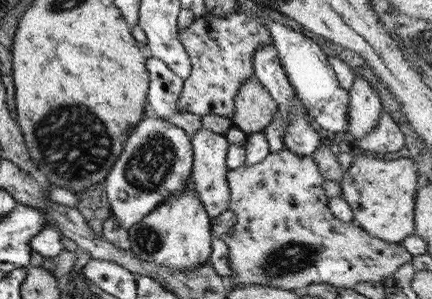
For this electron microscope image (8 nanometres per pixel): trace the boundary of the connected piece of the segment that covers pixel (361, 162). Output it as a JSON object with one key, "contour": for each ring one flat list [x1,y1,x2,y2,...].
{"contour":[[354,155,338,182,341,197,351,208,352,220,370,236,386,242,400,243,413,233,416,166,406,158,384,160,374,156]]}

